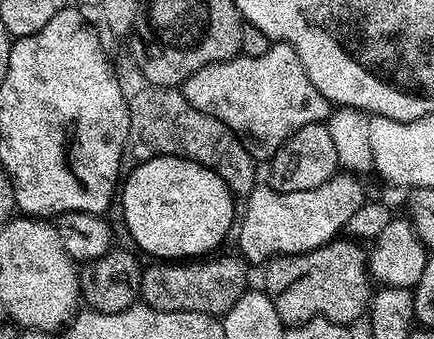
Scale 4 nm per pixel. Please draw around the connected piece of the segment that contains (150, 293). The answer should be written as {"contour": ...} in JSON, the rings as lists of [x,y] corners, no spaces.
{"contour":[[[236,255],[216,256],[196,262],[150,263],[153,265],[150,268],[148,265],[141,273],[140,303],[160,312],[202,312],[208,316],[224,317],[247,291],[246,265]]]}

